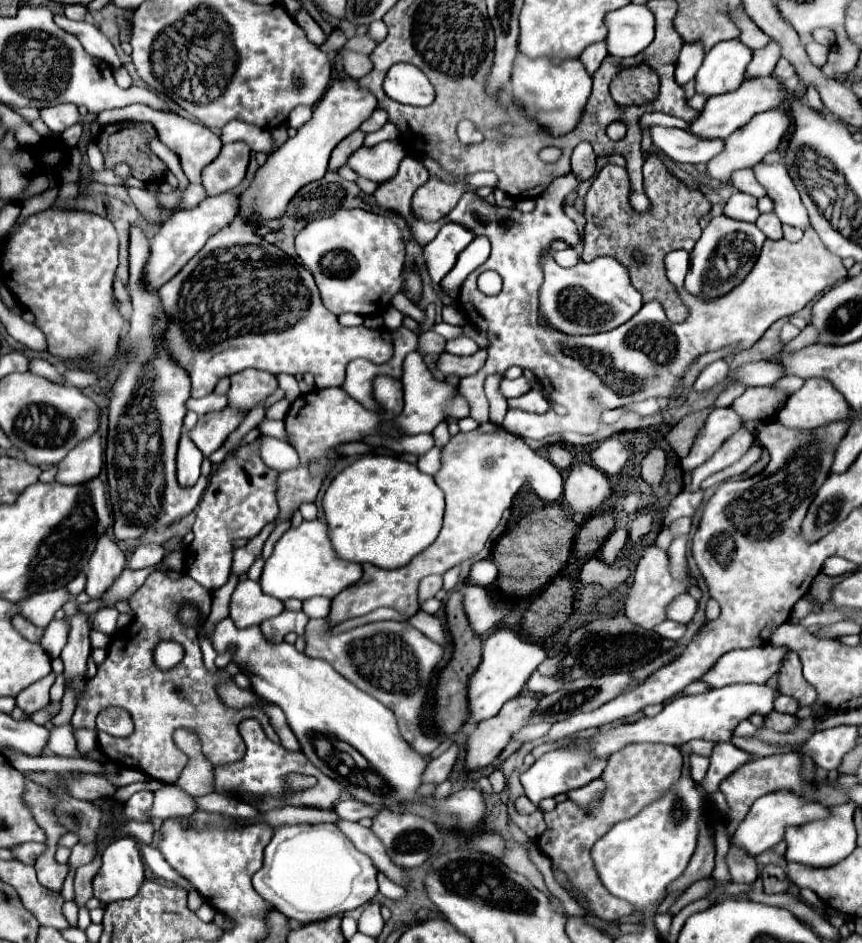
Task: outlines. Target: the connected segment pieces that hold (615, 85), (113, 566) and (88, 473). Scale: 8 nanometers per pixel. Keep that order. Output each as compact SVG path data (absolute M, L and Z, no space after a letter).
M647 65L627 67L611 81L611 95L621 105L635 105L655 99L659 93L659 77Z
M109 535L99 537L97 547L89 561L89 569L85 573L87 575L85 593L91 599L99 599L105 593L105 589L113 583L113 579L123 571L125 563L127 563L125 555L117 547L117 543Z
M95 433L67 453L67 457L57 465L55 481L61 485L81 485L83 481L95 479L101 469L101 455L101 439L99 433Z

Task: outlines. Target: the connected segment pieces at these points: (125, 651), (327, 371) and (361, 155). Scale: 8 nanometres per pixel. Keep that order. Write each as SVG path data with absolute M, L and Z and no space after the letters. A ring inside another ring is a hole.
M153 571L147 577L147 581L129 599L129 605L135 611L135 619L127 625L127 629L115 633L107 659L97 667L97 675L89 679L87 693L81 697L71 721L75 727L95 729L95 717L99 711L107 707L123 707L131 713L135 731L123 739L99 733L101 753L107 757L107 761L119 767L139 769L151 779L167 785L177 783L183 767L187 765L187 755L173 741L173 733L179 727L185 727L199 735L203 755L213 763L213 767L235 763L245 755L245 743L237 731L237 725L247 717L259 717L259 723L265 727L267 735L271 735L275 743L281 743L279 735L273 731L267 715L261 709L235 711L219 701L215 693L217 675L211 675L203 665L195 629L183 627L177 619L175 609L179 609L179 605L185 601L195 603L201 615L207 617L211 609L211 591L203 589L193 579L169 579L161 571ZM163 637L175 637L175 641L185 647L183 661L165 673L153 665L153 647Z
M355 79L333 81L321 101L315 105L313 117L303 127L299 127L297 135L287 139L265 161L263 167L257 169L251 185L239 195L235 219L219 233L215 233L171 281L157 289L165 313L171 317L171 323L167 325L167 341L163 341L163 345L167 345L167 353L171 353L171 357L175 357L175 361L187 369L191 377L191 397L205 397L215 389L221 377L239 373L243 369L263 369L269 373L289 375L301 375L309 371L315 375L317 389L339 387L343 383L345 367L349 361L365 357L373 363L385 363L393 355L393 345L387 329L383 335L381 329L367 329L363 325L339 325L337 317L321 303L313 275L305 267L297 267L295 259L285 259L285 253L275 247L255 249L255 241L263 239L257 235L259 221L281 219L291 197L295 197L303 185L319 181L319 177L325 175L333 147L349 133L359 129L359 125L373 113L375 103L375 97L369 91L359 89Z
M383 141L375 147L361 147L349 157L349 167L359 175L375 183L385 183L397 175L397 167L405 157L405 149L399 141Z

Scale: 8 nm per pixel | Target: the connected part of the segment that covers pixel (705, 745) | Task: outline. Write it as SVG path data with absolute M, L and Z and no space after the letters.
M689 741L689 743L685 743L679 749L681 749L683 755L703 755L703 757L709 757L709 753L713 749L713 743L709 743L709 741Z

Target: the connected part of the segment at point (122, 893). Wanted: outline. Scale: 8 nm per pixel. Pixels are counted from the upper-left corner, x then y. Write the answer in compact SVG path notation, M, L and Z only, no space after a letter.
M121 837L105 847L101 869L93 879L93 897L101 903L131 899L143 881L143 861L133 837Z

